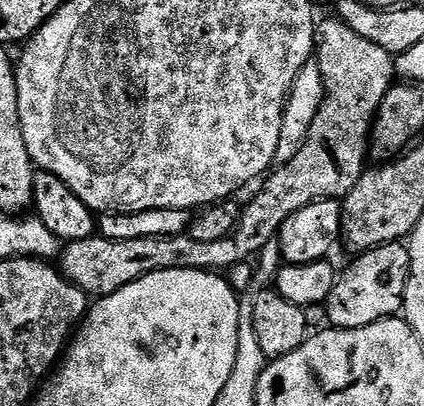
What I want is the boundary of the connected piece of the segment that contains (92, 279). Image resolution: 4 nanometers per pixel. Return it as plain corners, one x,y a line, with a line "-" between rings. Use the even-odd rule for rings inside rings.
338,19
320,20
315,27
314,64
319,66
323,76
323,98
317,111
317,119
313,119
313,127
309,127
309,135
305,135
305,143
301,143
301,151
293,155
293,159
282,162
272,168
262,178
258,186
259,194
255,201
242,206
239,221
231,234
216,242
197,242
187,233
181,235
149,235
141,239
105,239
93,236
89,239
68,241
62,246
57,258
57,268
71,284
85,291
92,298
98,299
113,295
113,291
121,291
129,283
141,279
145,275
153,275
157,271
177,271
178,269
205,269
208,271
228,271
237,264
250,262
267,244
274,242
279,235
279,228
293,215
293,211
301,211
301,207
309,207
309,203
318,201
339,201
353,191
353,187
365,172
363,159
369,153
369,134
371,124
375,121
375,112
381,107
381,99
391,89
396,80
393,54
385,51
385,47
377,47
377,43
369,43
362,35
357,35
353,27

